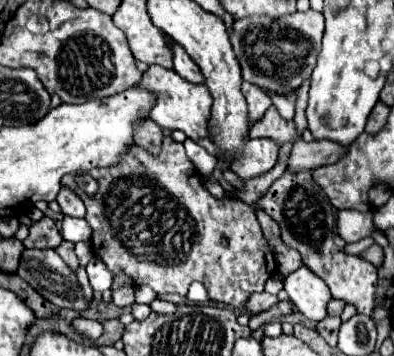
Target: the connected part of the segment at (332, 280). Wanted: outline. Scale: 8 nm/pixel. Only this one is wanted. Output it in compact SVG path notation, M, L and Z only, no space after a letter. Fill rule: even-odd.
M309 170L285 172L283 178L273 182L259 206L279 224L281 240L285 246L295 248L303 264L309 266L331 290L333 298L355 304L357 312L373 314L377 306L377 268L363 260L363 256L345 254L347 242L337 234L337 208L331 206L327 194L313 180Z

